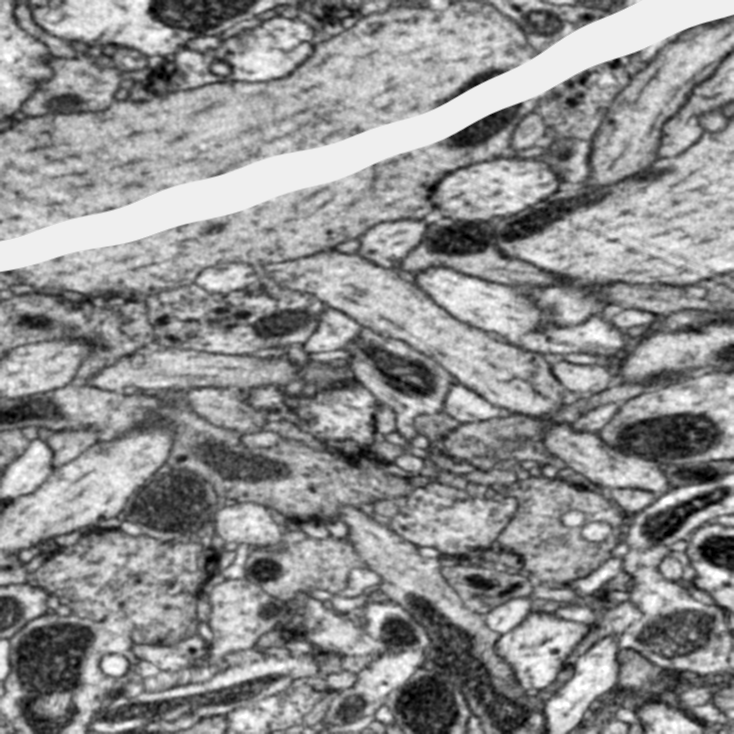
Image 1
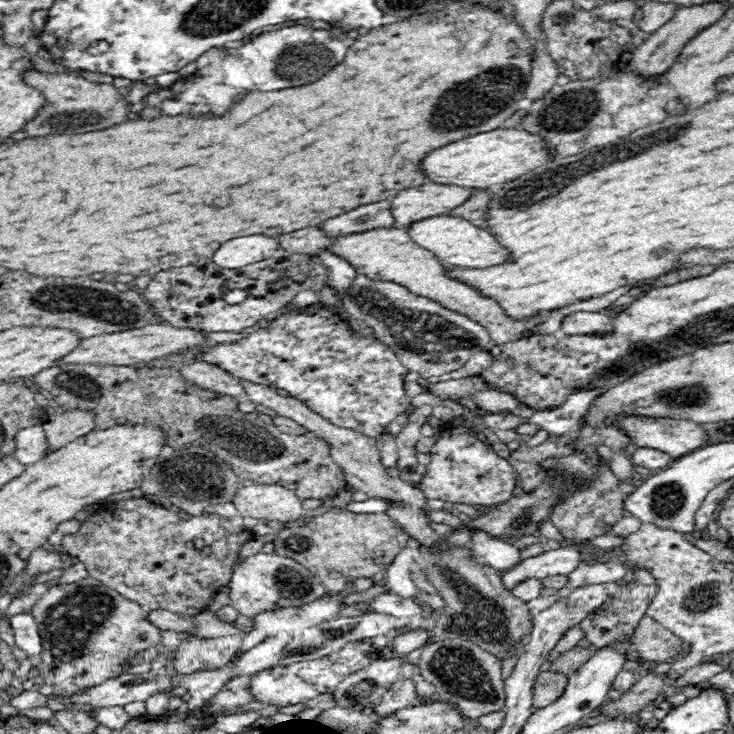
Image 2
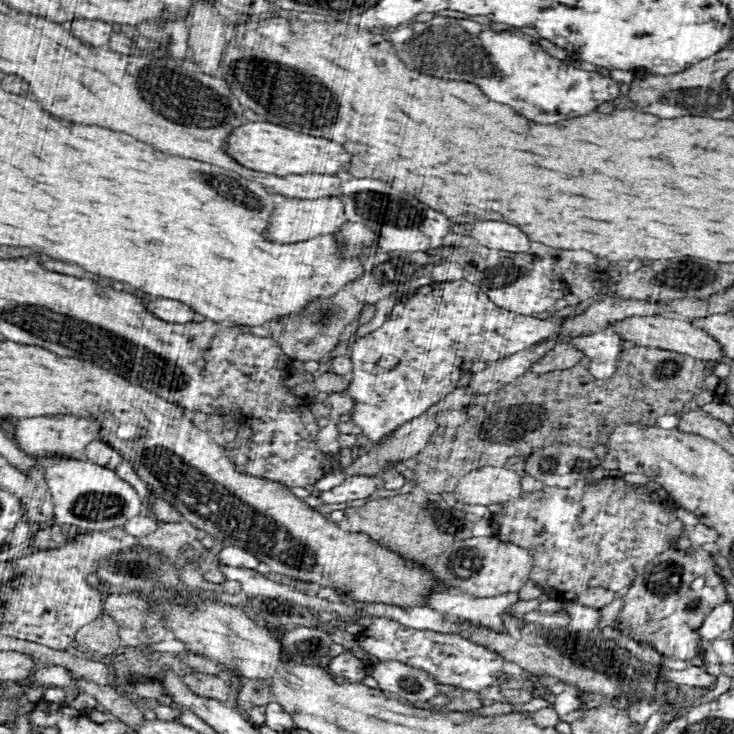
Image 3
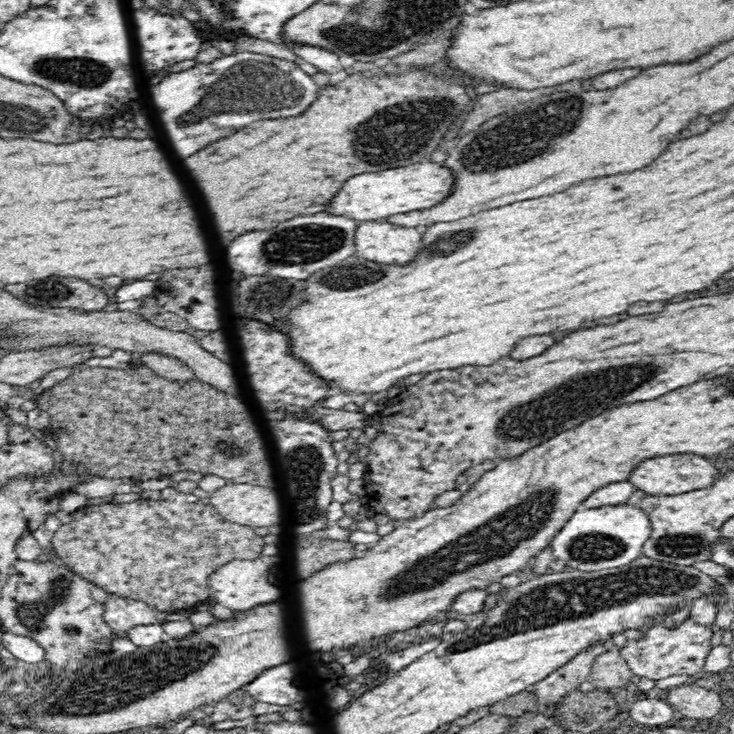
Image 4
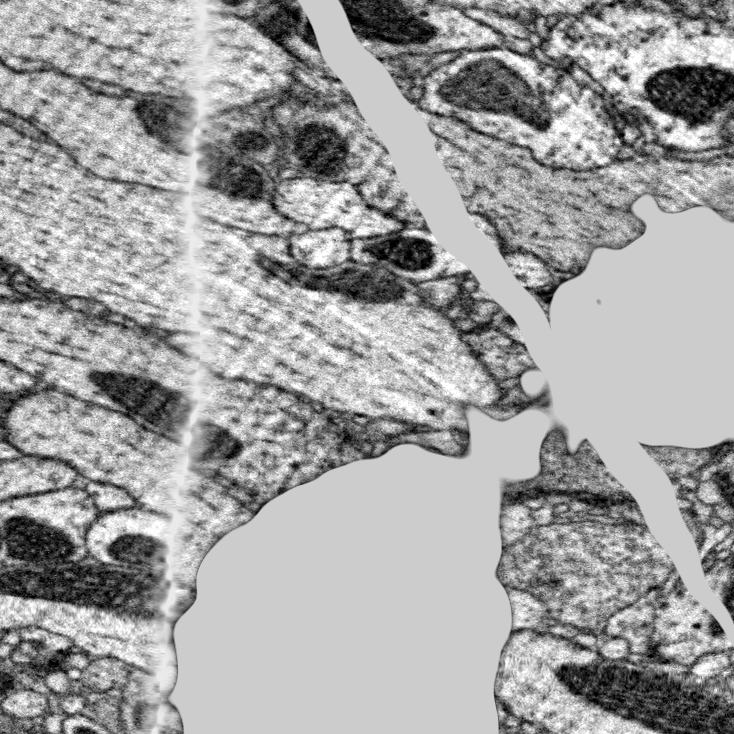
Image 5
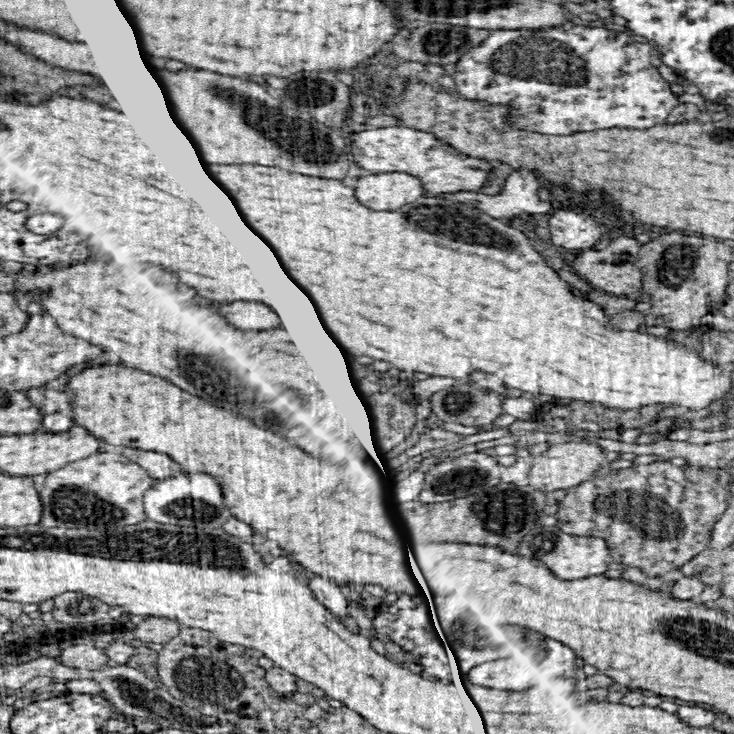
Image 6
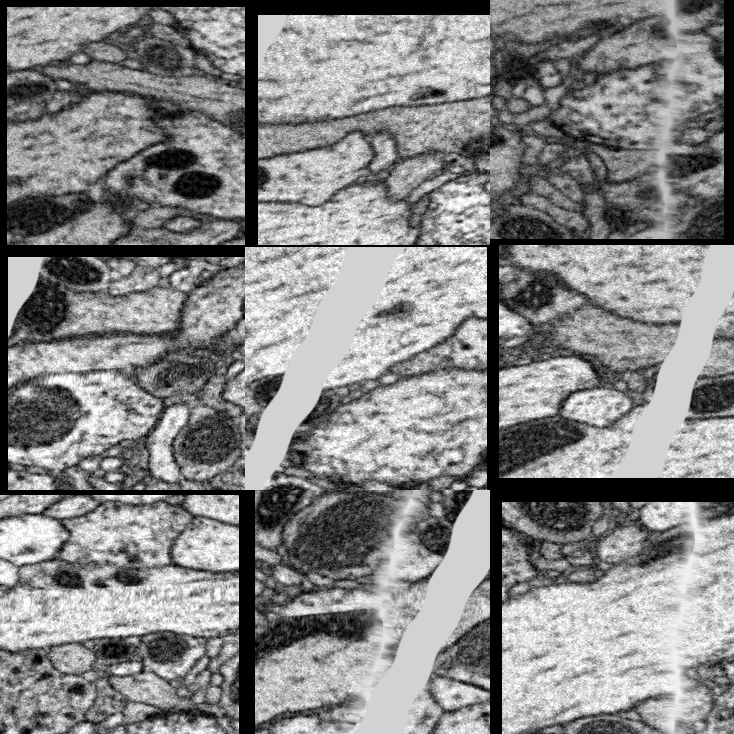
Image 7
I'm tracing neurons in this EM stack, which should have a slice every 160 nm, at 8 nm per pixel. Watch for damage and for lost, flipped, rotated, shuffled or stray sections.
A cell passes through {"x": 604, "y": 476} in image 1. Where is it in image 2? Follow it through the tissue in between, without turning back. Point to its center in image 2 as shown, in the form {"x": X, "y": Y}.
{"x": 674, "y": 437}

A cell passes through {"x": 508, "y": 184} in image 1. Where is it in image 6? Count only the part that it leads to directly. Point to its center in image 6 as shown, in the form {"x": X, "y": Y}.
{"x": 401, "y": 150}

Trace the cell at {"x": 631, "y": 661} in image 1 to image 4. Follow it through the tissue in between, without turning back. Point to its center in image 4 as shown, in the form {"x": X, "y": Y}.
{"x": 610, "y": 672}

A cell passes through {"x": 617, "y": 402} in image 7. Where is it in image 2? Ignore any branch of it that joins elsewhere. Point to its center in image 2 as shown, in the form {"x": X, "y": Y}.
{"x": 457, "y": 243}

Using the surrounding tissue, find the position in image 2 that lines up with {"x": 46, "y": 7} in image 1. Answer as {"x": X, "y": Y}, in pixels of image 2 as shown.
{"x": 73, "y": 27}

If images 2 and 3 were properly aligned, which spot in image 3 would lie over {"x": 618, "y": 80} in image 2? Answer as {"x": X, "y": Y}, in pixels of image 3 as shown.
{"x": 124, "y": 71}

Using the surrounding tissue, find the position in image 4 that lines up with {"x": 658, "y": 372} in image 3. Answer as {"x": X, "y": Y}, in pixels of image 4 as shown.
{"x": 86, "y": 391}

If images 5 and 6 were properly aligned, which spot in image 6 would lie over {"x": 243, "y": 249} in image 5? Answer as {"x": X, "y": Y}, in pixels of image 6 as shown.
{"x": 300, "y": 198}

